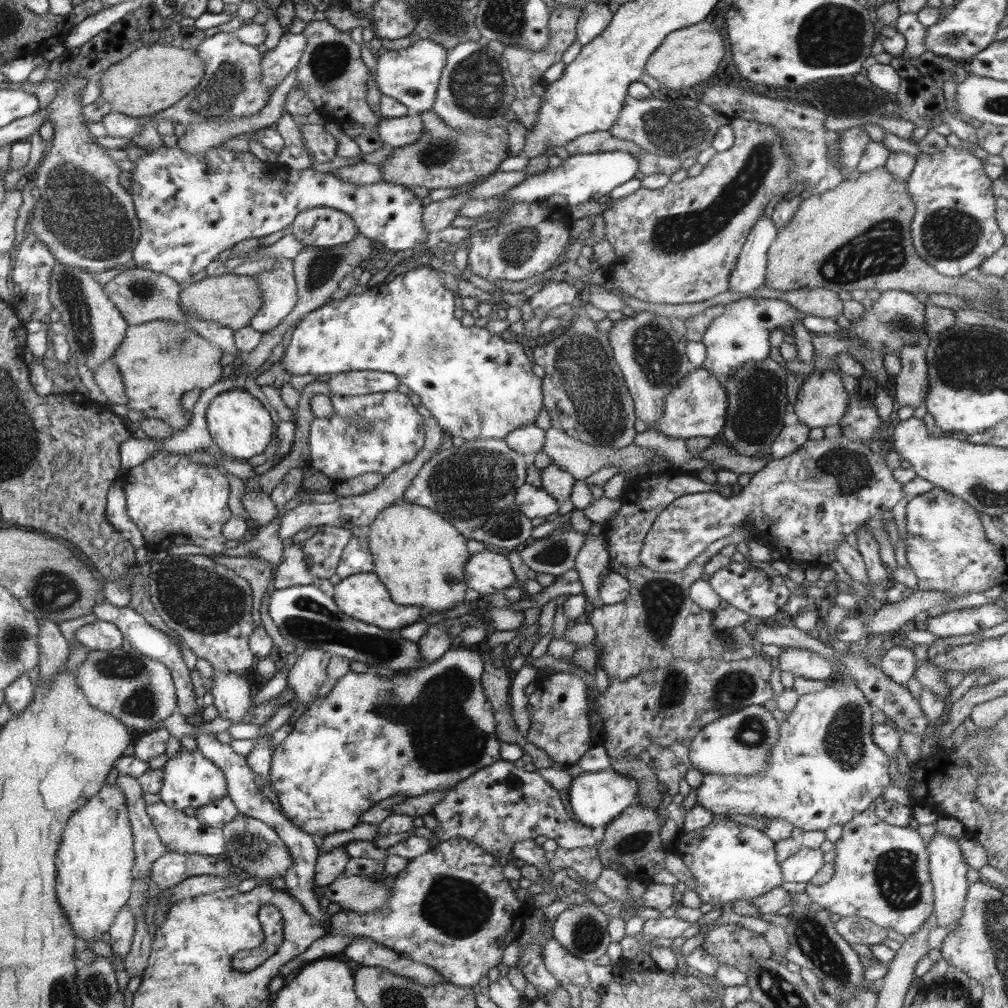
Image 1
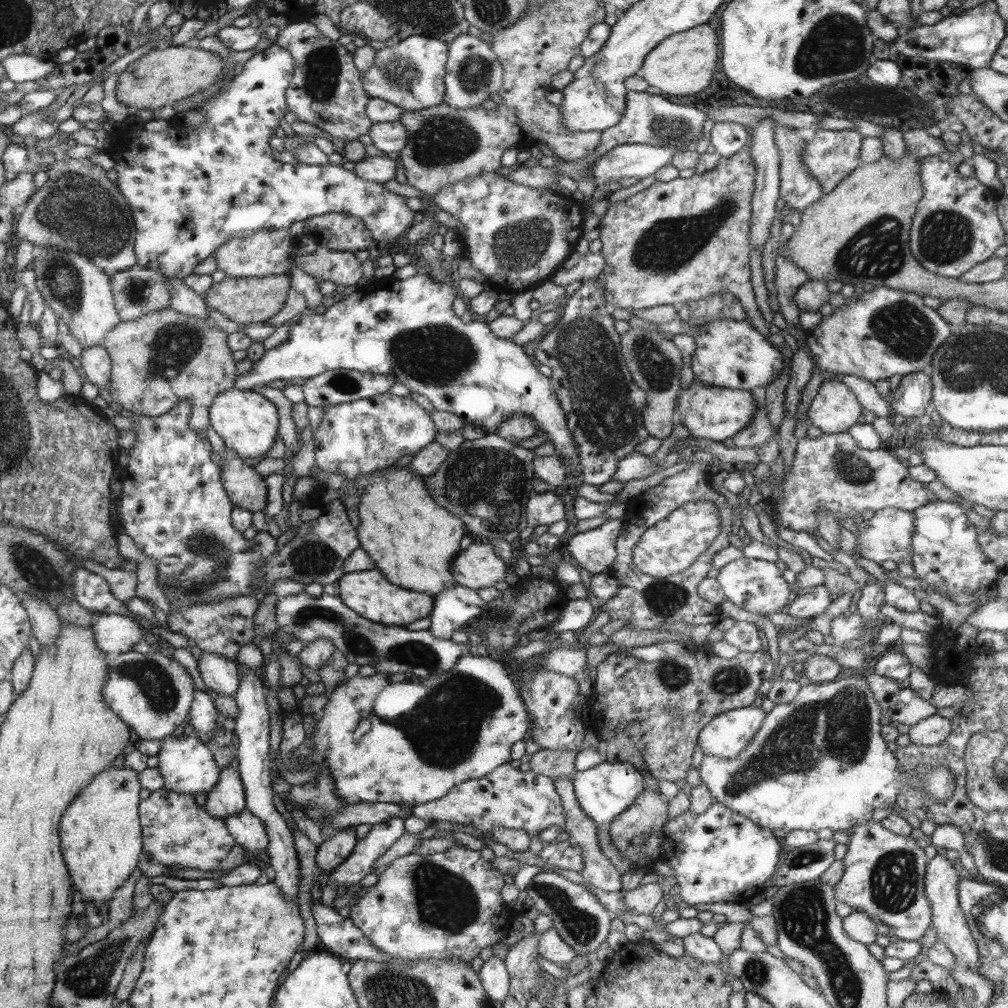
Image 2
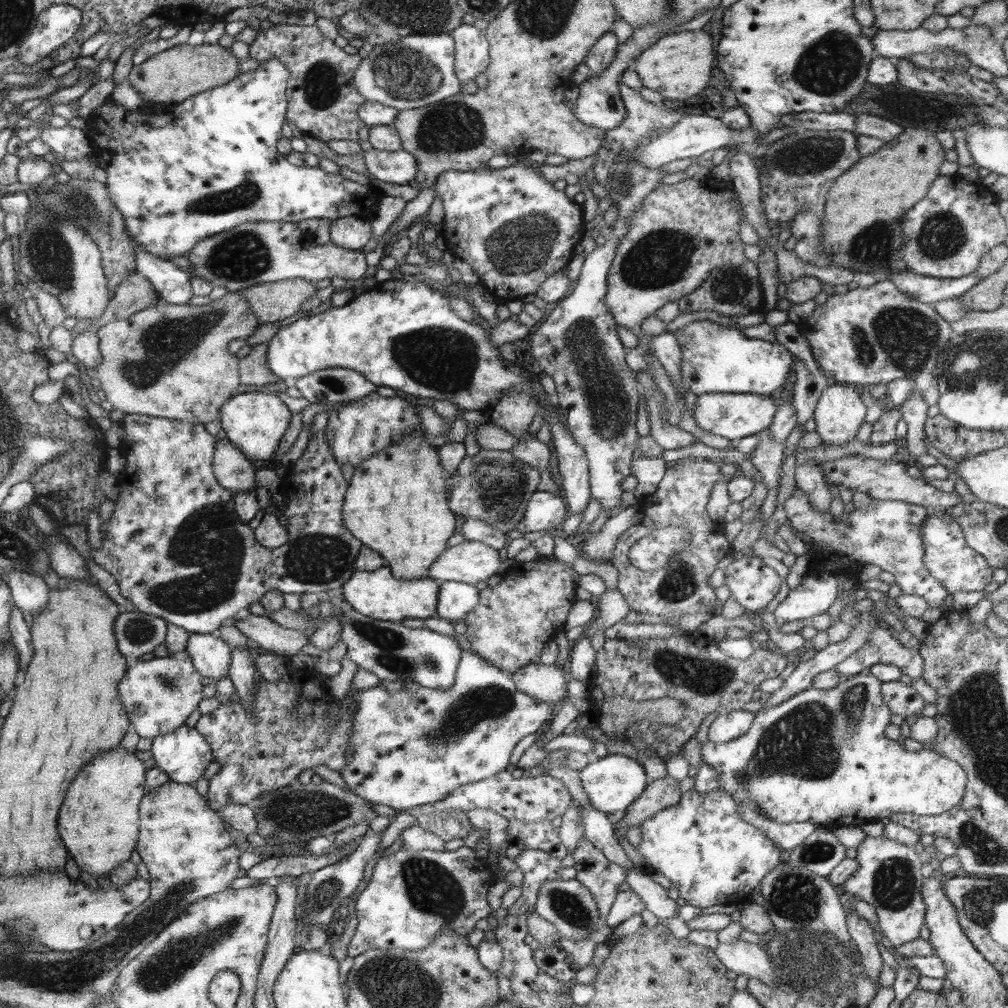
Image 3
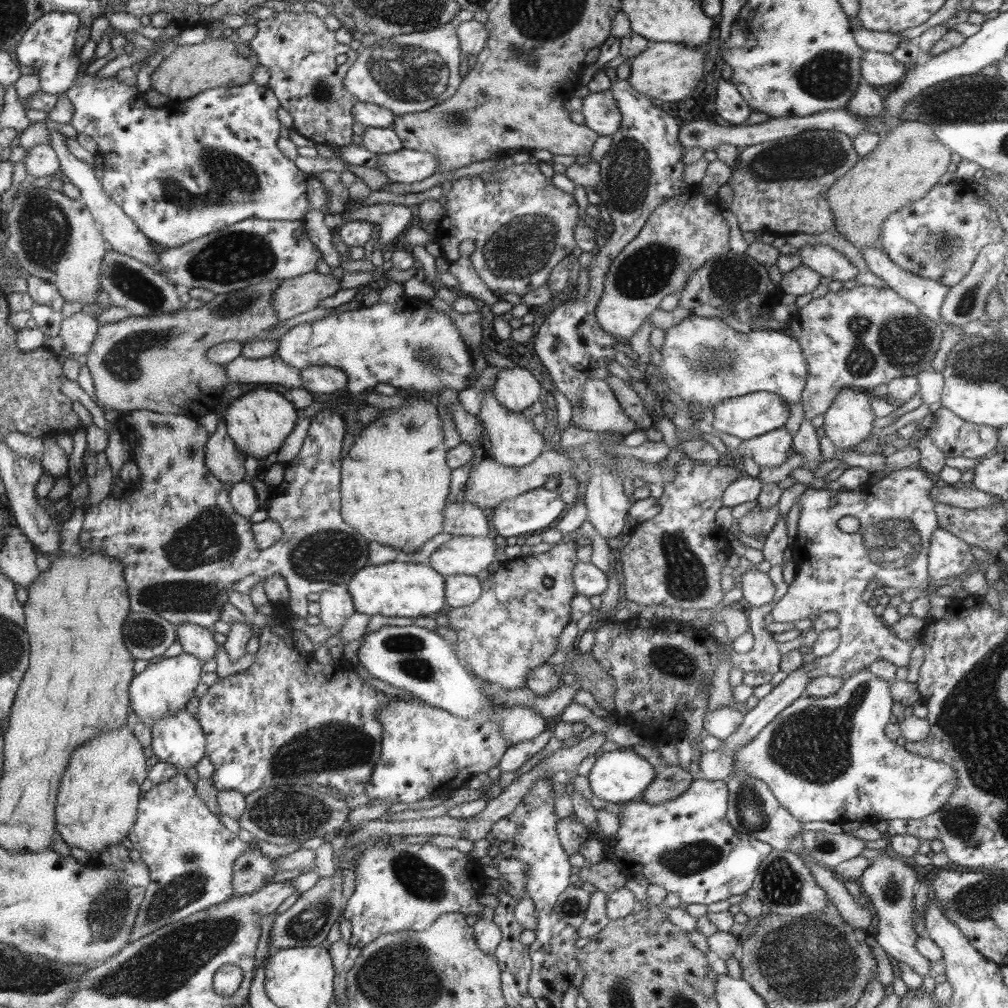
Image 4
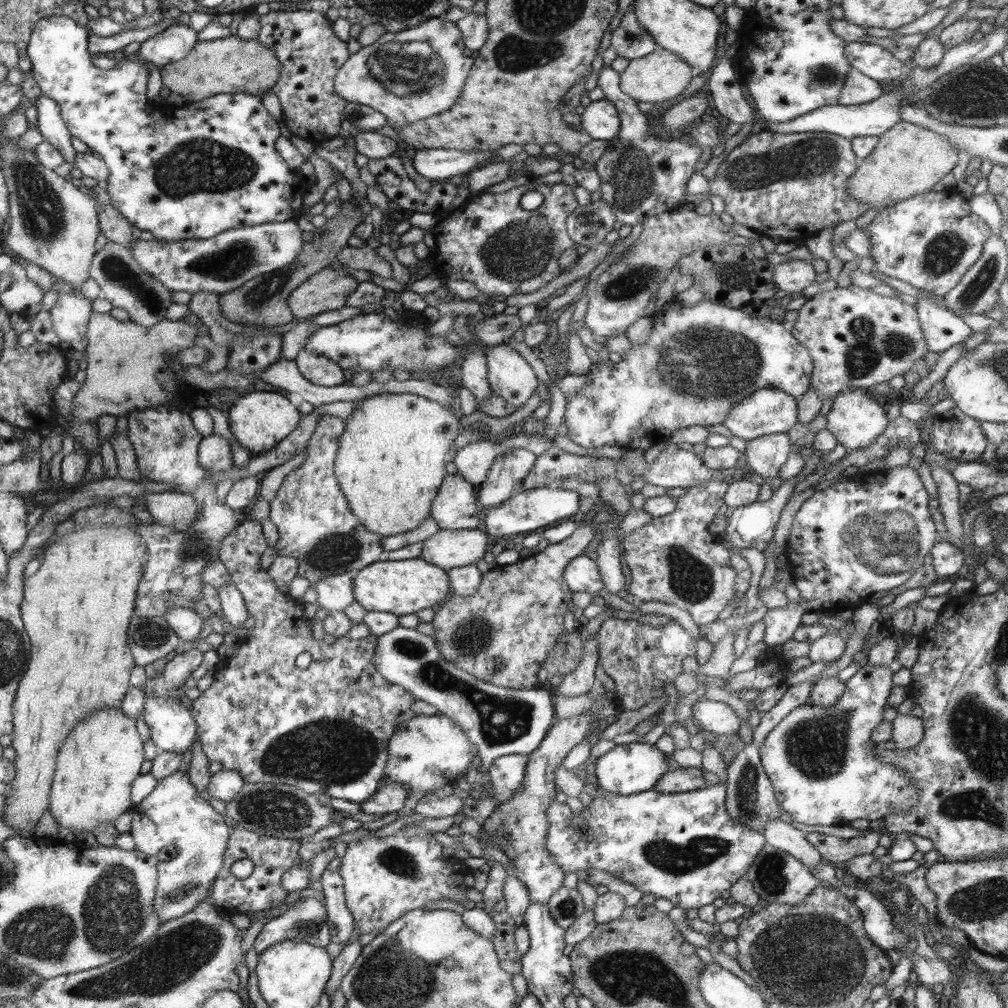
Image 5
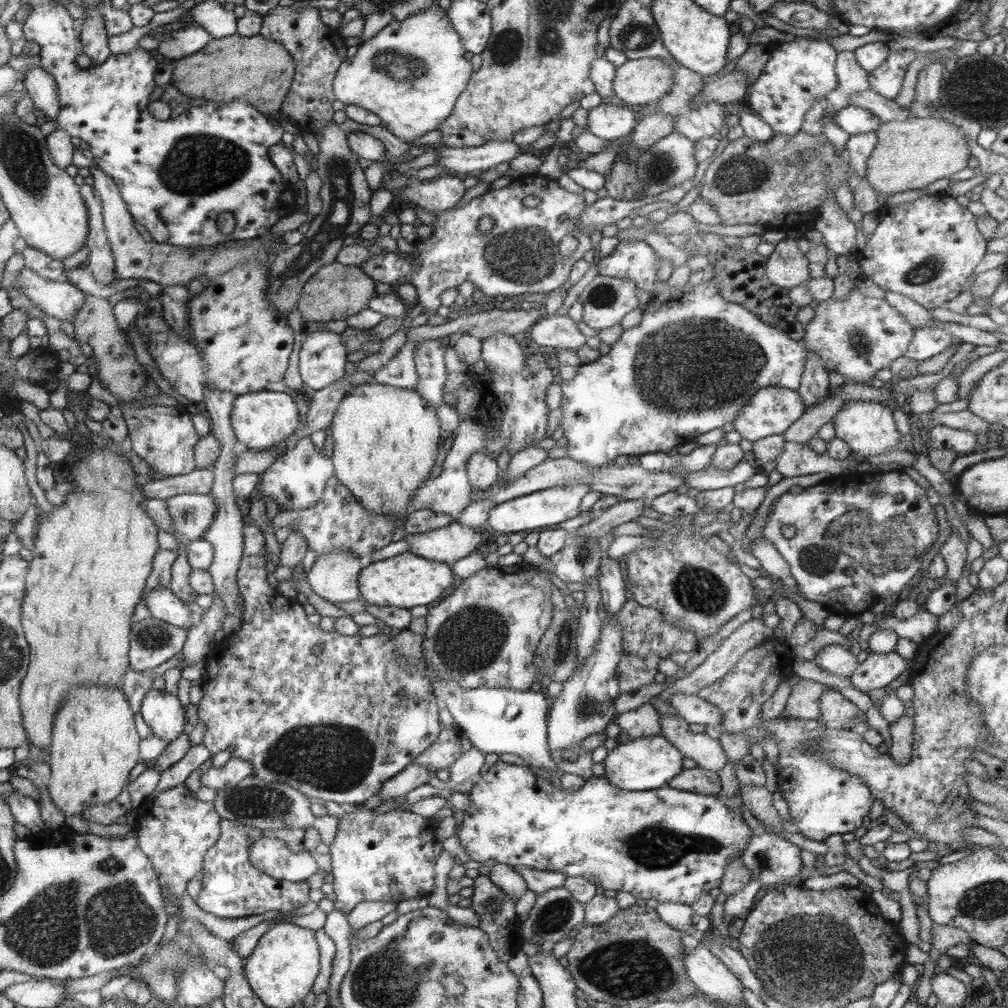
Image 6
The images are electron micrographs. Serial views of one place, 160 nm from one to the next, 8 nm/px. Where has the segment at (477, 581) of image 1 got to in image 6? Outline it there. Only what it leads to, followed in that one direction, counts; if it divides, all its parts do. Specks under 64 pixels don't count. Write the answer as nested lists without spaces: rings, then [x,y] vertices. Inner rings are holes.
[[[456,521],[446,527],[427,530],[420,534],[409,534],[402,538],[404,544],[410,547],[410,553],[449,564],[476,553],[482,542],[475,528]]]

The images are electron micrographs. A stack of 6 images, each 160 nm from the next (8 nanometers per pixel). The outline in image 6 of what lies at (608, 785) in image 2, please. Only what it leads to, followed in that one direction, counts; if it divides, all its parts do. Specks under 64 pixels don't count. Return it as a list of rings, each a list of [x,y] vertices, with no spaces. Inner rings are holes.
[[[654,735],[646,738],[631,739],[625,744],[619,743],[610,750],[603,760],[605,772],[603,776],[610,784],[620,790],[643,791],[654,790],[667,786],[667,782],[679,775],[685,756],[668,742],[662,735]]]

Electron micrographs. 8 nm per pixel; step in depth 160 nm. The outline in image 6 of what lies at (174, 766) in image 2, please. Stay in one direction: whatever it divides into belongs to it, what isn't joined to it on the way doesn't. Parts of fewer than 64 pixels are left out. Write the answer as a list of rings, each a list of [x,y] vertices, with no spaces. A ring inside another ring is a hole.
[[[151,688],[143,698],[139,713],[143,716],[146,724],[150,725],[153,730],[153,736],[157,736],[168,743],[176,741],[178,737],[184,732],[184,724],[187,724],[184,718],[184,710],[180,710],[180,702],[176,696],[168,694],[163,690]]]

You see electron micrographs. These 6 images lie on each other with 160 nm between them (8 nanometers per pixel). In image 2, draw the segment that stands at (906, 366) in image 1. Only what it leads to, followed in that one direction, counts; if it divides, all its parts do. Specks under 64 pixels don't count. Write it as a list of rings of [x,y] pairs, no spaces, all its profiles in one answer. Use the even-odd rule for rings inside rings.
[[[924,372],[906,374],[901,379],[900,386],[892,392],[891,408],[896,418],[900,420],[920,419],[926,414],[926,408],[932,402],[933,385],[931,378]]]

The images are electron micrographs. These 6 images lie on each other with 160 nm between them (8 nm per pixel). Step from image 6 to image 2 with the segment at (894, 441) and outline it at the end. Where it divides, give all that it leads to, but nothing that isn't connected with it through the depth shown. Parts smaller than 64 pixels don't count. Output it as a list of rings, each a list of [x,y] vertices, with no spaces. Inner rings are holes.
[[[838,380],[822,382],[807,411],[808,420],[823,434],[846,433],[862,417],[863,407],[854,392]]]

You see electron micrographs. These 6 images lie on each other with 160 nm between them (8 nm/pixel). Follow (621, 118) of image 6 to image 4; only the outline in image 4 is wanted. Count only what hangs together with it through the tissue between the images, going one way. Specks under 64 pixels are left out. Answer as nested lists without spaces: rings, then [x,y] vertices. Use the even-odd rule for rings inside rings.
[[[610,89],[590,93],[581,109],[585,125],[602,136],[611,136],[621,127],[621,112]]]

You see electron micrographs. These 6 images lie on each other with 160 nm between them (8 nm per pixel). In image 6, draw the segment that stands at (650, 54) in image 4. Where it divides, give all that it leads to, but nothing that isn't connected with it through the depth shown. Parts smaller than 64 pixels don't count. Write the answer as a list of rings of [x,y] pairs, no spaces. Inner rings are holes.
[[[661,58],[628,59],[617,67],[615,96],[635,108],[657,102],[675,86],[670,65]]]

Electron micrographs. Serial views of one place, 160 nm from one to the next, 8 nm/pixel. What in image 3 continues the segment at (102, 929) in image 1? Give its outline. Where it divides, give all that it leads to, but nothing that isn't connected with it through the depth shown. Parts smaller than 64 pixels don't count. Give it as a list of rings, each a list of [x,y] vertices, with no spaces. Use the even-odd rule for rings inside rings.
[[[122,747],[100,753],[93,761],[86,762],[82,770],[78,771],[76,778],[67,788],[64,802],[60,807],[58,816],[58,830],[66,850],[78,869],[84,870],[98,879],[102,875],[110,875],[122,863],[130,860],[132,852],[137,849],[137,840],[141,836],[138,826],[138,804],[146,794],[146,766],[136,757],[136,751],[126,751]]]

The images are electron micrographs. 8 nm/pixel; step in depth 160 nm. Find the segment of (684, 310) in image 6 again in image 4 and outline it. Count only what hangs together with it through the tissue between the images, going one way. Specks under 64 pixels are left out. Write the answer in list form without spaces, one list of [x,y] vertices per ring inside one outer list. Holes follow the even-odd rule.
[[[693,313],[665,330],[660,352],[663,362],[656,369],[668,388],[678,394],[686,404],[702,406],[707,413],[728,398],[758,392],[778,394],[786,403],[796,404],[802,400],[808,376],[805,355],[800,343],[792,336],[790,324],[781,330],[752,329],[746,334],[736,331],[718,317],[702,317]]]

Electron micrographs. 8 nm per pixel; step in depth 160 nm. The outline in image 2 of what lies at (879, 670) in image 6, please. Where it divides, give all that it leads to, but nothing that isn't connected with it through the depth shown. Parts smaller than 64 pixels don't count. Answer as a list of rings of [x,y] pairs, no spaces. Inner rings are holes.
[[[849,673],[842,675],[834,682],[823,683],[812,683],[803,680],[801,689],[792,702],[776,704],[772,711],[766,713],[760,730],[754,735],[752,742],[738,756],[735,758],[705,756],[698,772],[700,773],[702,782],[706,783],[706,786],[710,789],[713,800],[721,802],[730,810],[742,814],[742,816],[749,818],[762,828],[767,828],[771,831],[786,830],[788,833],[792,830],[808,830],[816,833],[818,830],[822,830],[822,828],[831,828],[834,831],[849,830],[861,822],[872,819],[872,813],[876,808],[892,807],[900,792],[900,785],[904,783],[912,784],[920,781],[920,779],[922,779],[922,784],[924,784],[924,790],[928,792],[928,795],[937,803],[951,797],[953,795],[953,788],[955,787],[955,780],[953,779],[953,774],[947,769],[947,766],[940,765],[940,767],[936,767],[936,769],[927,769],[925,767],[924,770],[920,771],[922,775],[916,775],[917,779],[913,780],[909,780],[908,776],[905,776],[906,771],[904,771],[904,768],[901,768],[896,755],[888,749],[886,745],[888,742],[886,742],[881,735],[881,716],[883,716],[882,709],[876,702],[873,692],[870,690],[863,676],[859,676],[856,673]]]

